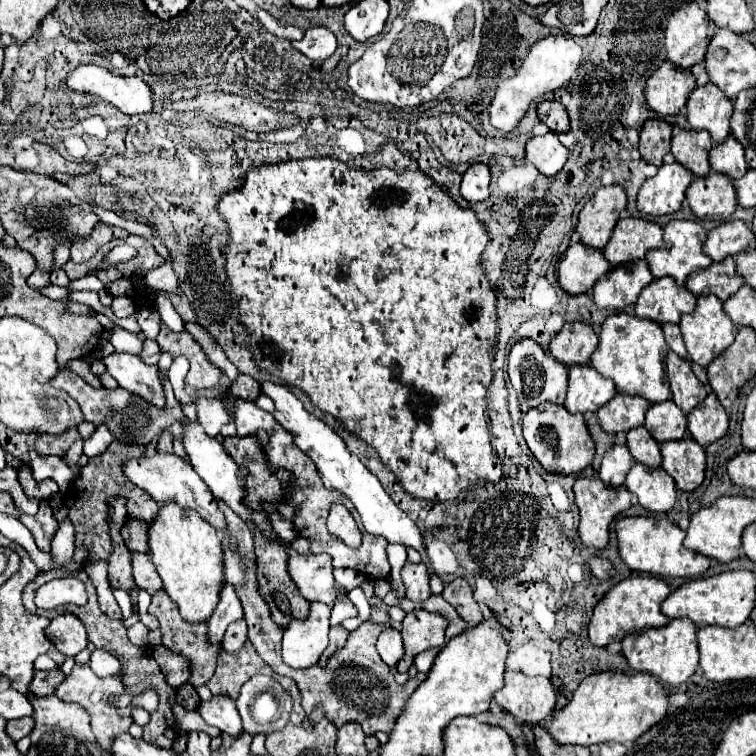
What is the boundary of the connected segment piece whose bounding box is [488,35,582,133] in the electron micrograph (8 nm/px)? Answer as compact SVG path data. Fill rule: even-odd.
M548 35L548 37L534 41L526 59L522 61L520 69L516 71L516 75L504 79L498 85L496 95L488 107L490 123L496 129L500 129L502 133L510 133L518 125L518 121L524 117L524 113L528 111L528 103L532 99L544 95L544 93L550 93L558 87L564 87L568 83L568 79L574 75L574 71L580 63L580 59L582 59L582 49L566 35Z

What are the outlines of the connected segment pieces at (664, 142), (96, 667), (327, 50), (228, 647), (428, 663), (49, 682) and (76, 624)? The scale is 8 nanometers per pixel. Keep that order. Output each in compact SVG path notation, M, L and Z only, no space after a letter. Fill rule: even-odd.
M648 119L640 133L640 155L646 163L662 165L662 157L670 151L672 125L664 119Z
M96 649L90 655L90 667L98 677L110 677L110 675L118 675L120 661L116 657L112 657L110 653Z
M310 27L300 41L292 41L292 45L302 51L308 59L328 59L336 49L336 37L326 27Z
M241 619L230 623L222 639L224 651L234 655L236 651L240 651L240 647L244 647L244 643L246 643L246 621Z
M428 649L428 651L420 653L420 655L416 655L414 667L416 667L420 673L428 673L428 671L432 669L432 665L434 665L434 657L436 657L436 655L438 655L438 649Z
M56 667L54 671L36 671L32 685L30 685L30 691L38 697L52 695L62 681L64 681L64 673L60 667Z
M62 613L54 617L44 633L54 643L54 647L68 657L78 655L88 645L86 629L74 613Z

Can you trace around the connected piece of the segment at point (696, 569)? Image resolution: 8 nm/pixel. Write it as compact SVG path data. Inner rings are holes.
M620 517L614 525L618 551L622 561L634 569L644 571L650 575L662 575L666 577L696 577L702 575L710 567L710 559L690 551L682 545L684 531L678 529L668 519L656 519L656 517Z

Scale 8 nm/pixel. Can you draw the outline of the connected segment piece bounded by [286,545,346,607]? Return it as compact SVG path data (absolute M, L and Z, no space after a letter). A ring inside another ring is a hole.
M286 545L286 549L288 573L292 575L292 581L296 583L304 599L328 603L328 607L334 607L338 597L346 597L346 589L336 587L332 575L332 559L326 553L296 555L290 545Z

